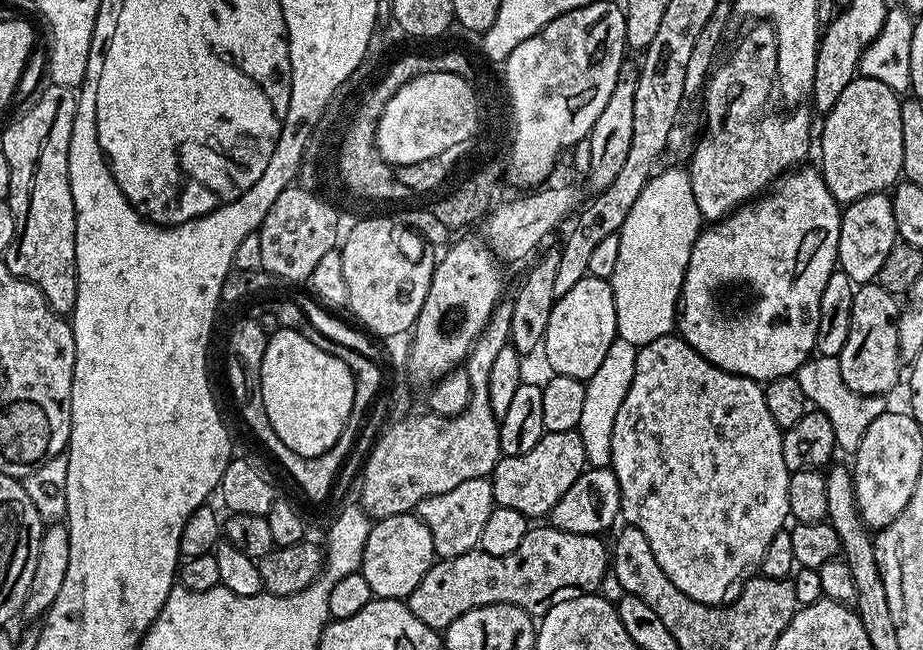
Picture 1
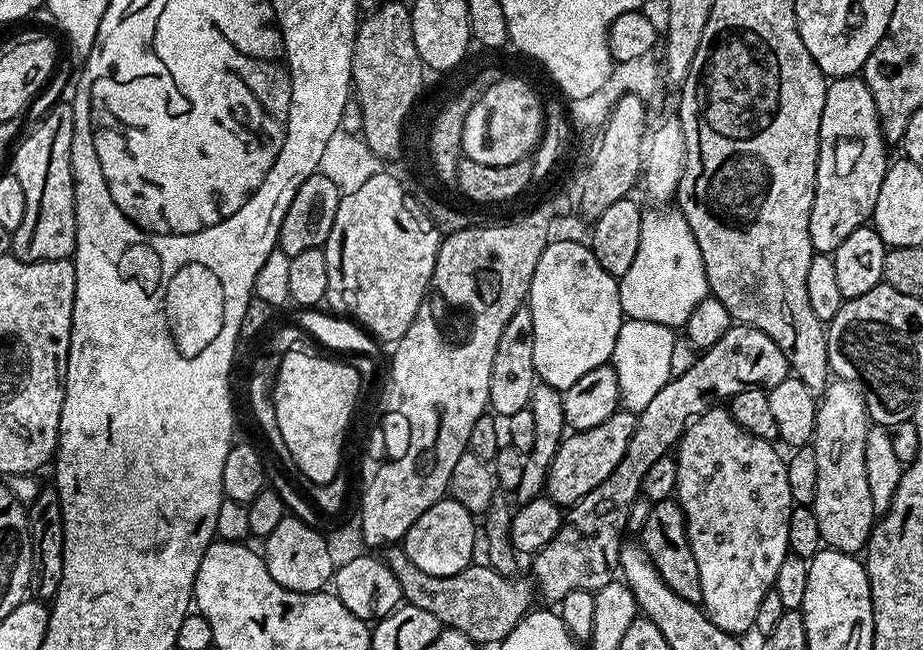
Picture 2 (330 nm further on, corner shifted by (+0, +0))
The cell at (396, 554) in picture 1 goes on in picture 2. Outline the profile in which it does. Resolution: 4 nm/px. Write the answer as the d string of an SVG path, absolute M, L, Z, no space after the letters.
M451 498L439 500L430 506L430 510L426 510L426 514L422 514L422 518L418 518L418 522L414 522L414 526L410 526L402 547L410 562L414 562L418 570L426 570L426 574L458 574L473 563L475 557L472 555L476 552L476 538L478 542L478 524L472 520L475 520L473 513L468 512L466 506Z

